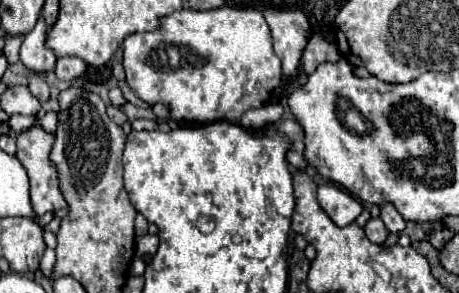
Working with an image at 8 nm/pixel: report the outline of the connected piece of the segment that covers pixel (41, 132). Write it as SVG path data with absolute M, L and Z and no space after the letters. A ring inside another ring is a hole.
M32 126L28 130L24 130L20 136L18 136L18 150L16 150L16 156L18 160L24 164L26 172L28 172L28 178L30 178L30 196L32 196L32 206L34 206L34 212L38 216L46 214L46 212L52 212L52 210L60 210L60 208L66 208L66 198L60 190L60 178L58 178L58 170L56 170L56 164L50 160L50 150L52 150L52 144L54 144L56 136L52 132L46 132L42 126Z

